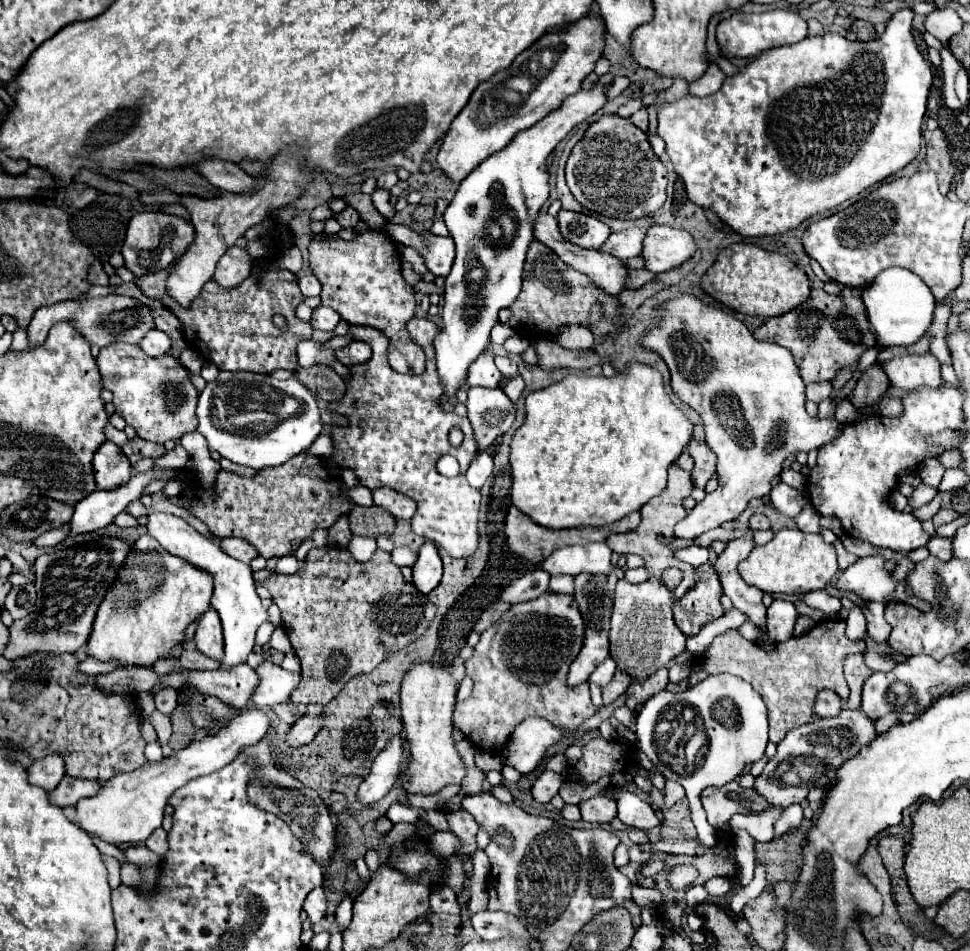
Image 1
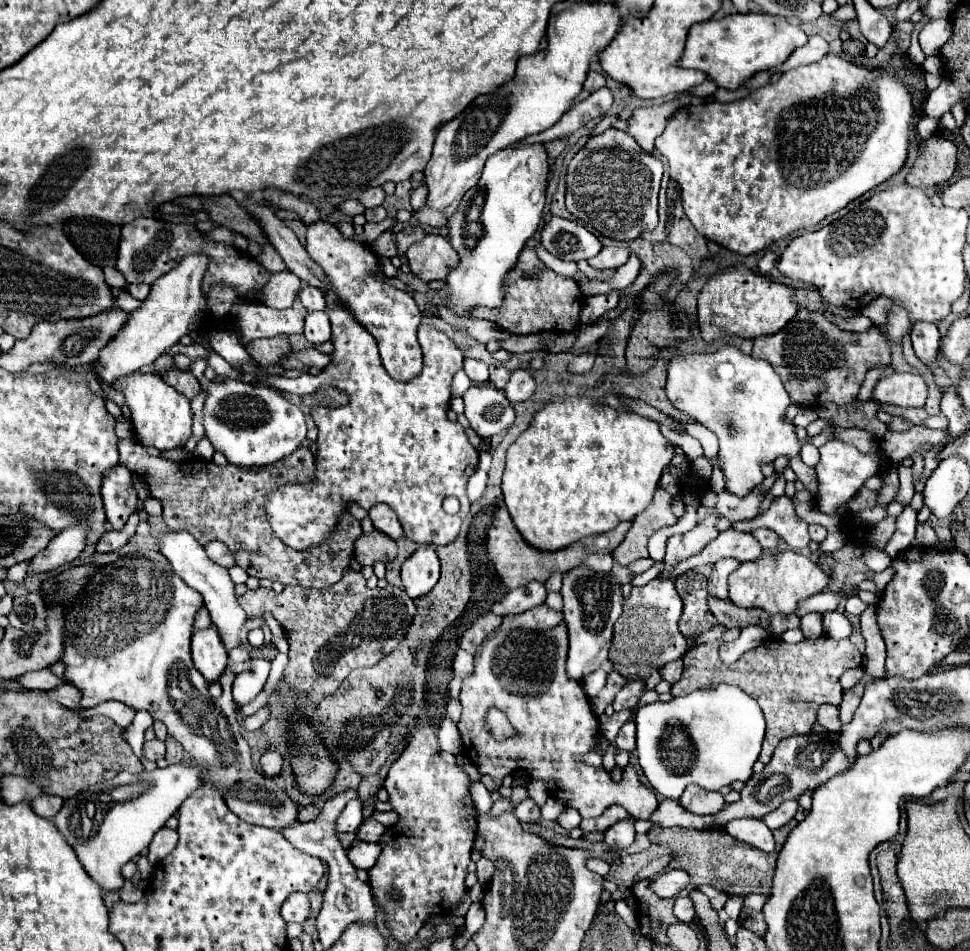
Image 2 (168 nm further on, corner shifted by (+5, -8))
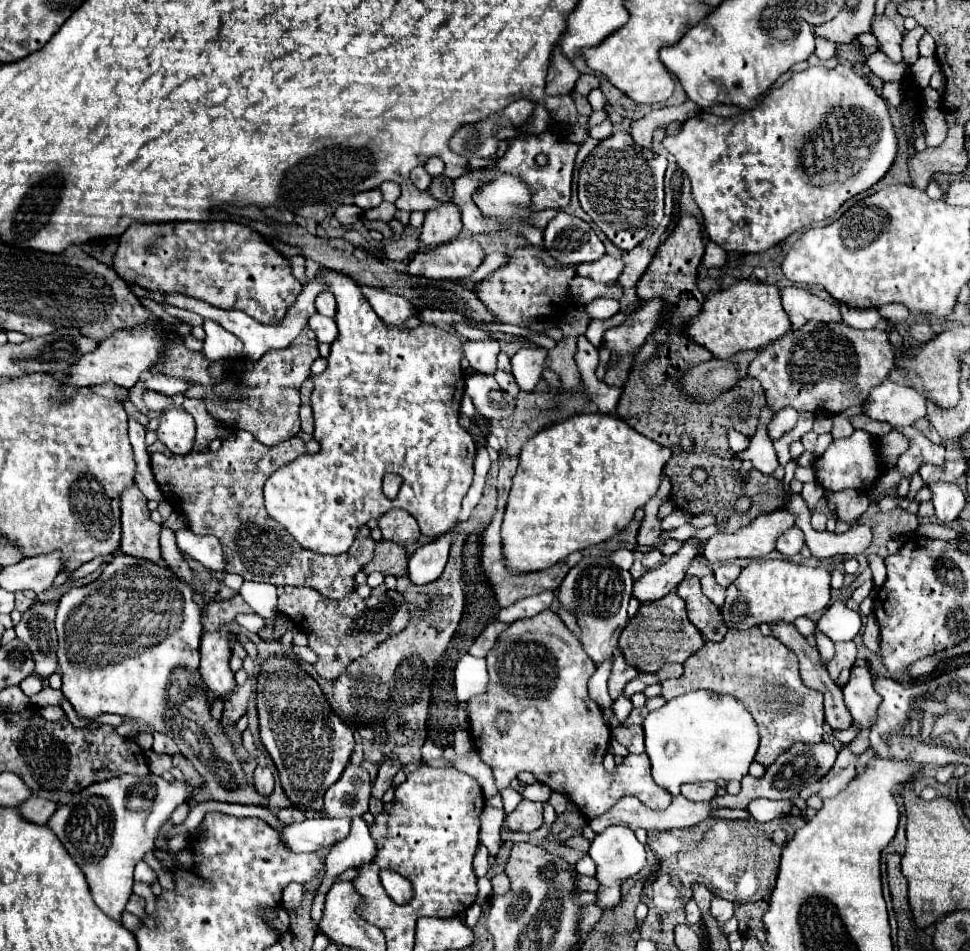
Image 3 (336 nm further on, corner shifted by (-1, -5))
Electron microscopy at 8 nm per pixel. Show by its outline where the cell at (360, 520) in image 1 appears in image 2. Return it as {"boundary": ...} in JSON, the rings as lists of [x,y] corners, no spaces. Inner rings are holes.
{"boundary":[[[374,530],[370,534],[362,534],[356,540],[356,550],[354,550],[354,558],[362,564],[362,566],[374,566],[374,562],[390,562],[396,558],[396,542],[390,540],[386,534]]]}

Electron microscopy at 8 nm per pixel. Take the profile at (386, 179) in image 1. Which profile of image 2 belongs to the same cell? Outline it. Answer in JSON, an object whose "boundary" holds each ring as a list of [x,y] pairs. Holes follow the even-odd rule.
{"boundary":[[[368,188],[368,190],[358,198],[358,202],[360,202],[364,208],[376,208],[376,206],[380,206],[380,204],[384,202],[384,198],[386,198],[386,194],[384,194],[382,188]]]}

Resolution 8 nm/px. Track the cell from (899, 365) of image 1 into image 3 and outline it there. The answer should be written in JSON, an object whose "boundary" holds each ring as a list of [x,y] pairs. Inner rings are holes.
{"boundary":[[[884,379],[874,387],[864,403],[864,413],[876,421],[886,421],[892,427],[912,425],[916,419],[926,417],[928,399],[910,385],[898,385]]]}

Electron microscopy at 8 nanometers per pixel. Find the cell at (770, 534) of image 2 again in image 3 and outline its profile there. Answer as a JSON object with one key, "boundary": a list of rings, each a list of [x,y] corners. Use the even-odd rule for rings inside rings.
{"boundary":[[[792,527],[792,529],[784,531],[784,533],[778,537],[778,541],[776,541],[776,551],[780,551],[782,555],[792,557],[792,555],[800,553],[802,545],[804,545],[804,533],[802,533],[798,527]]]}

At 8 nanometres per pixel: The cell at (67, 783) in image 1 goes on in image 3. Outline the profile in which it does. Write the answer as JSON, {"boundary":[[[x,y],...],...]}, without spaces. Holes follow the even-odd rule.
{"boundary":[[[30,797],[26,799],[18,809],[22,813],[22,817],[26,817],[28,821],[32,823],[38,823],[38,825],[44,825],[48,823],[48,819],[52,817],[52,813],[56,811],[56,803],[54,801],[48,801],[48,799],[40,799],[40,797]]]}

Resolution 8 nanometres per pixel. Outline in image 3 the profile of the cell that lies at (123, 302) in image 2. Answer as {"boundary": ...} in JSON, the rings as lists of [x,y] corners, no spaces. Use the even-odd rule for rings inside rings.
{"boundary":[[[167,303],[162,304],[161,307],[172,317],[188,323],[192,327],[202,326],[204,323],[204,319],[191,311],[180,309]]]}

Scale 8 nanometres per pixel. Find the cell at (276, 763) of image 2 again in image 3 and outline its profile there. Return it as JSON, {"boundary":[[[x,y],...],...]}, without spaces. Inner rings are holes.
{"boundary":[[[256,767],[254,771],[254,787],[258,787],[258,793],[270,795],[274,789],[274,775],[270,767]]]}

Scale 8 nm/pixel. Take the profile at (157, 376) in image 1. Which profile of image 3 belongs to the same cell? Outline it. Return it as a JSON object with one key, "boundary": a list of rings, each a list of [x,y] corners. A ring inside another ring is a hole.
{"boundary":[[[170,405],[160,415],[160,425],[156,429],[158,441],[164,443],[172,453],[190,453],[194,445],[194,417],[180,405]]]}

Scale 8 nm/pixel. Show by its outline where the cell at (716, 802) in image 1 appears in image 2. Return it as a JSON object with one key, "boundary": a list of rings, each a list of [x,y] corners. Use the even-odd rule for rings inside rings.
{"boundary":[[[694,784],[684,790],[684,794],[680,796],[678,802],[686,810],[690,810],[694,814],[702,814],[702,816],[716,814],[726,804],[726,800],[724,800],[724,796],[720,792],[708,792],[704,788],[700,788],[700,786],[694,786]]]}

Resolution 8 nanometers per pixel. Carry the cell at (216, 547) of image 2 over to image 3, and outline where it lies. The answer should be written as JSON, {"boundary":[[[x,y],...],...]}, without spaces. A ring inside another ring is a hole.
{"boundary":[[[188,529],[176,531],[176,543],[180,551],[184,551],[188,557],[196,559],[210,571],[222,571],[224,569],[224,553],[222,545],[212,535],[192,535]]]}

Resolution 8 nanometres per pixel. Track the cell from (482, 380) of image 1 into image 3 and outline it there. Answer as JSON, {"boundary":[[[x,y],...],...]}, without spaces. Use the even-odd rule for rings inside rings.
{"boundary":[[[466,341],[464,357],[476,373],[492,375],[496,371],[496,355],[500,353],[498,341]]]}

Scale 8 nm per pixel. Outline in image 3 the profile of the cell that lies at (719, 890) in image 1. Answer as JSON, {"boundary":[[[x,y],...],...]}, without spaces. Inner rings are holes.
{"boundary":[[[714,895],[714,897],[712,897],[712,907],[710,907],[710,911],[712,911],[712,915],[718,919],[718,923],[724,923],[724,921],[728,921],[728,919],[734,915],[734,903]]]}

